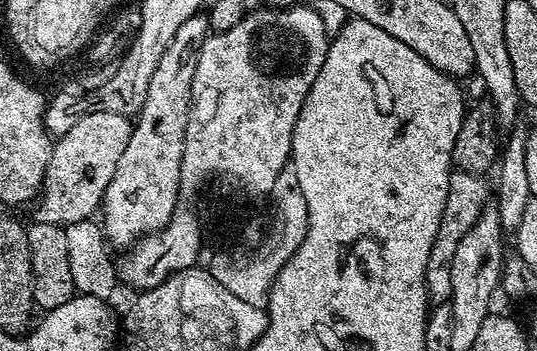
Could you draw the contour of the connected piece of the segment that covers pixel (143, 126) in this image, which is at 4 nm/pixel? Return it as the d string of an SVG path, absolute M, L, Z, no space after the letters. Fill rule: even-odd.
M178 28L149 80L148 92L134 119L125 152L121 152L113 180L109 180L103 193L101 228L112 247L130 247L140 238L162 230L177 209L175 197L181 187L183 136L193 84L193 74L187 74L187 62L191 62L187 58L187 34Z

